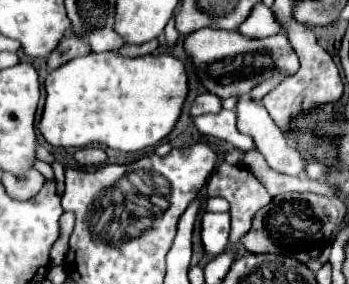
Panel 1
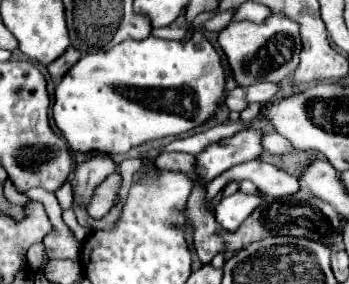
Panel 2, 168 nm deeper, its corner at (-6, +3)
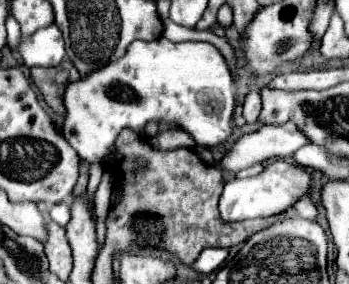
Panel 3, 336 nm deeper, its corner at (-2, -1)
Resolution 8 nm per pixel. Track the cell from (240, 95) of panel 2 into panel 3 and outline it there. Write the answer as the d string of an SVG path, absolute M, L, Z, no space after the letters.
M252 91L244 97L244 103L242 103L242 115L248 123L254 123L258 119L258 113L260 113L260 93Z

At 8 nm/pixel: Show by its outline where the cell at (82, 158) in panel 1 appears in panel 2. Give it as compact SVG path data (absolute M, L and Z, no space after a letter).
M96 155L84 161L82 165L78 165L76 175L70 181L72 193L74 193L74 205L86 209L94 195L94 189L114 171L116 171L116 165L108 155Z

